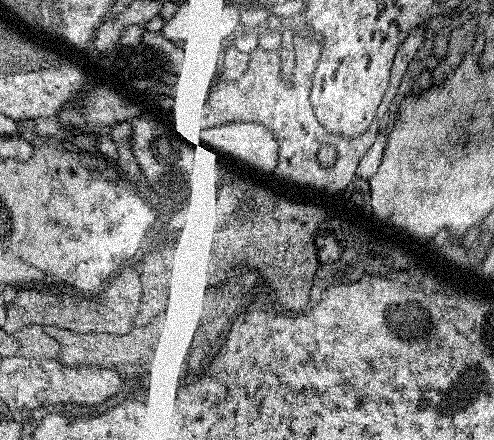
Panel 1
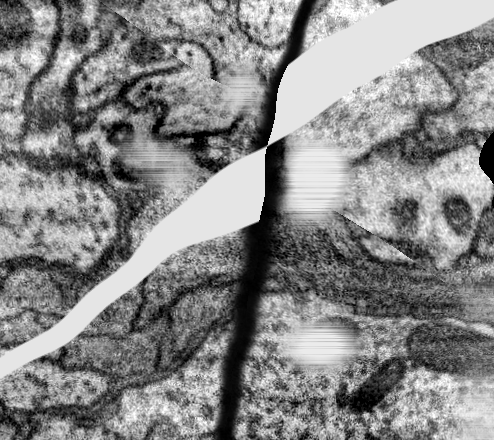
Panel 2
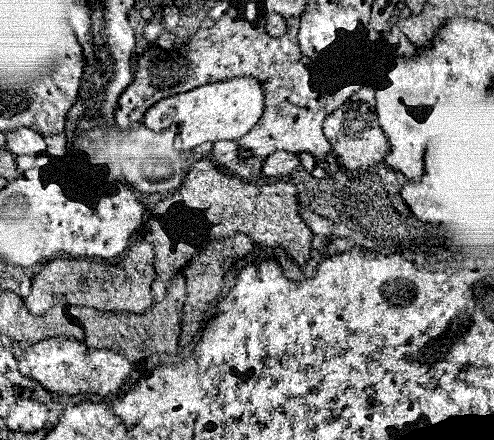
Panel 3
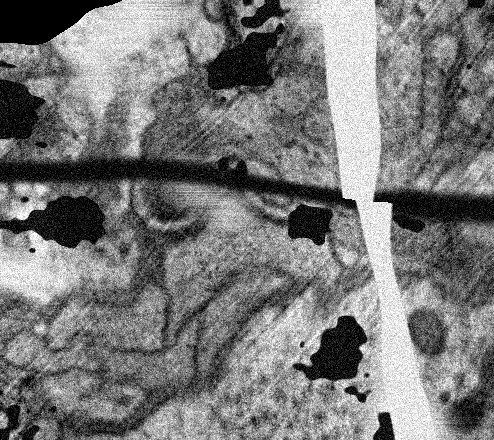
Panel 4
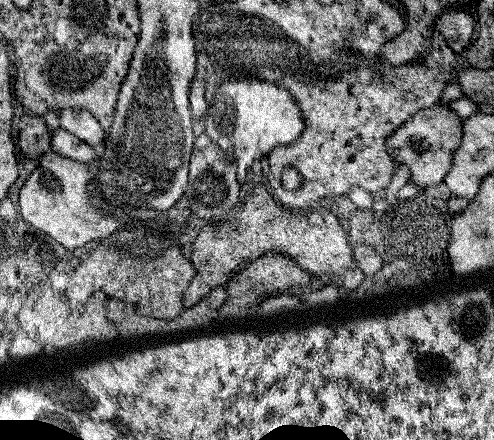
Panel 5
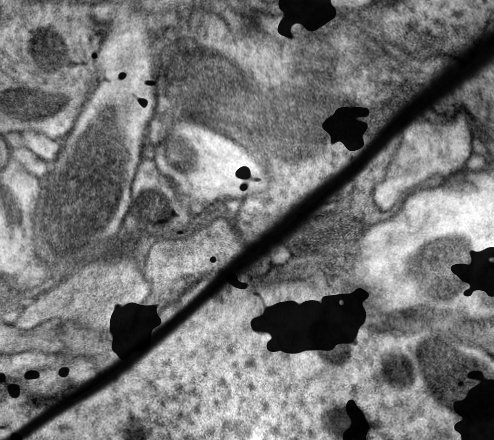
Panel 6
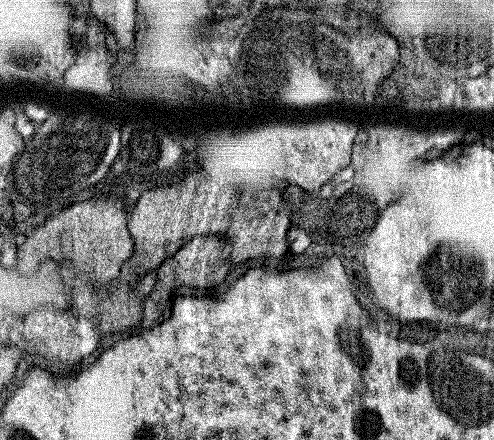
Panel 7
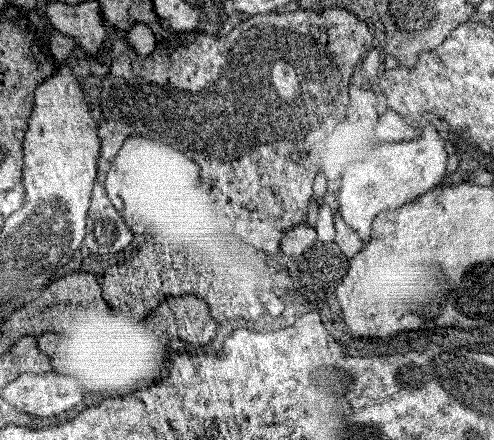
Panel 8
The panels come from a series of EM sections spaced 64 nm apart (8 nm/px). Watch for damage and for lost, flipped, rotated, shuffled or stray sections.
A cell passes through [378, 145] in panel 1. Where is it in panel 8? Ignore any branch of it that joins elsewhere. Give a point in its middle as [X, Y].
[392, 128]

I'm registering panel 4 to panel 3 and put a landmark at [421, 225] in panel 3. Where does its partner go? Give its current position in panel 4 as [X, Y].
[465, 237]

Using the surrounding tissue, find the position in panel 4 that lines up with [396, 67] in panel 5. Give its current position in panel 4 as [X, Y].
[389, 110]

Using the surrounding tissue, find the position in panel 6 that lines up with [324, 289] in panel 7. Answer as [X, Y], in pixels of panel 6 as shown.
[304, 296]

